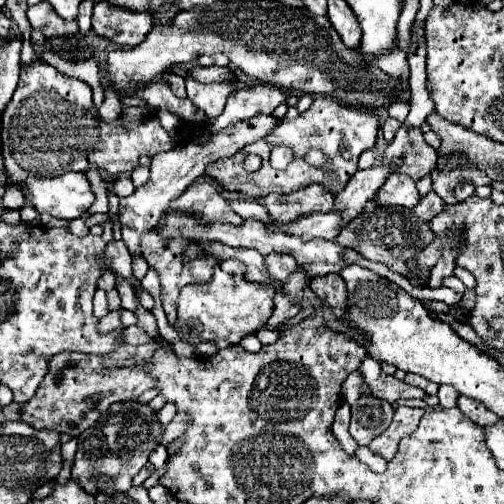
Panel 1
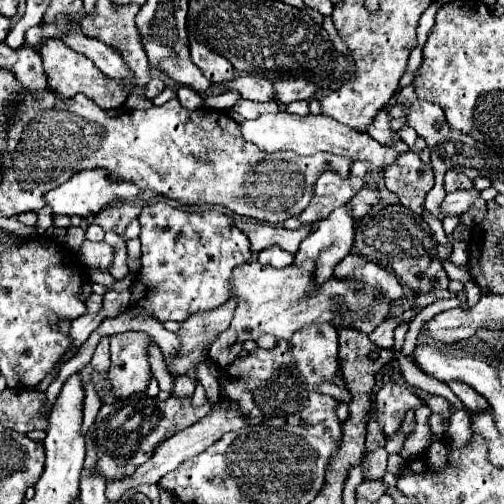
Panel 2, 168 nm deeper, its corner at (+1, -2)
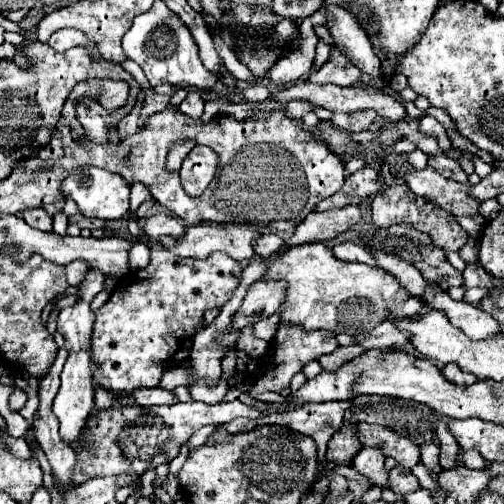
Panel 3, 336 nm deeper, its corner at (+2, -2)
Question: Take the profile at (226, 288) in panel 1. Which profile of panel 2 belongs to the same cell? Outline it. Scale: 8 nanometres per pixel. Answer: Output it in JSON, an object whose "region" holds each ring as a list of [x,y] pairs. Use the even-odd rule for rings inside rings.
{"region":[[[247,261],[245,265],[233,269],[229,285],[231,297],[237,299],[235,315],[231,319],[231,325],[221,331],[221,335],[217,335],[207,353],[207,357],[219,367],[227,367],[241,353],[239,349],[247,339],[257,339],[263,333],[271,333],[277,339],[287,339],[303,325],[325,321],[333,325],[353,325],[363,333],[371,333],[389,311],[389,305],[385,301],[375,301],[373,289],[357,291],[357,285],[341,279],[329,279],[311,297],[315,285],[309,263],[301,267],[289,265],[285,269],[275,269],[269,265],[261,265],[259,261]],[[335,309],[343,309],[345,315],[335,315]]]}

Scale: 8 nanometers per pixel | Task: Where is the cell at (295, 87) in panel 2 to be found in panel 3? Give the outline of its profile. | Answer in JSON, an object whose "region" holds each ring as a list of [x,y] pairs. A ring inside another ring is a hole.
{"region":[[[334,45],[334,49],[330,51],[330,59],[310,75],[308,81],[312,83],[334,83],[334,85],[354,85],[360,79],[360,69],[356,65],[352,65],[352,61],[348,61],[348,57],[344,57],[344,49],[340,49],[338,45]]]}

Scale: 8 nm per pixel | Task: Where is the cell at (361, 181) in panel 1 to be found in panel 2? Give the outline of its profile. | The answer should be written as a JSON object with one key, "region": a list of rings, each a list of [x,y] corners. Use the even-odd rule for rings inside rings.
{"region":[[[345,203],[345,205],[337,207],[337,209],[333,209],[331,215],[325,217],[325,219],[319,223],[319,227],[305,237],[305,241],[301,241],[301,247],[299,247],[299,251],[295,253],[295,261],[293,261],[295,265],[303,265],[305,261],[313,261],[313,263],[315,263],[313,279],[315,279],[317,289],[319,289],[327,279],[333,277],[333,269],[337,267],[337,263],[351,253],[353,233],[355,233],[355,219],[353,219],[353,215],[349,213],[349,209],[351,209],[349,203]]]}

